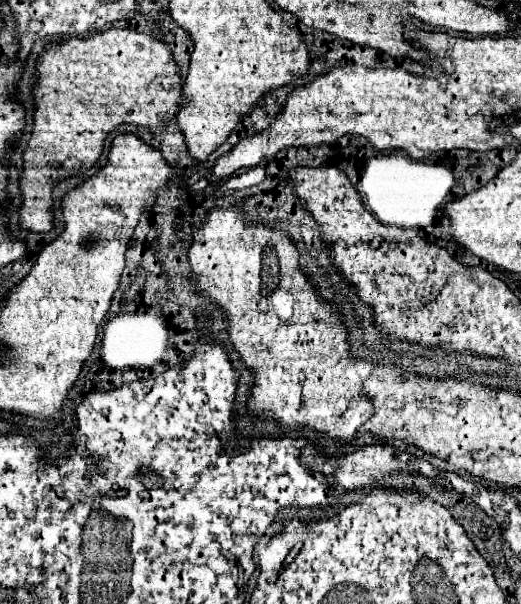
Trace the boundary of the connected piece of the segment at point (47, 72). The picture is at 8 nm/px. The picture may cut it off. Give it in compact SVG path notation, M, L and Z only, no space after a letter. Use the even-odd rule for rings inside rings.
M108 29L90 37L72 37L58 45L46 45L46 53L40 55L36 69L36 111L30 145L24 151L24 201L20 207L20 227L30 231L44 231L44 227L56 227L52 187L68 177L64 175L64 163L76 159L84 163L86 169L96 167L104 151L106 135L122 123L132 123L138 127L166 125L184 105L184 81L180 67L172 57L172 49L166 43L130 29Z

